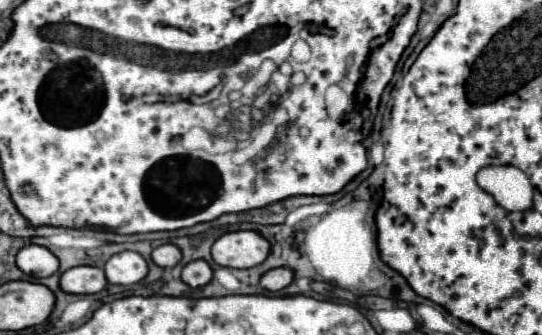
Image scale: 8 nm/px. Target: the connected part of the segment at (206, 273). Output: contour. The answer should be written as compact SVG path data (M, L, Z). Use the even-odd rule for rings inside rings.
M199 259L199 261L191 261L183 267L183 273L181 273L183 281L191 287L203 287L207 285L211 279L213 279L213 269L209 267L207 261Z

